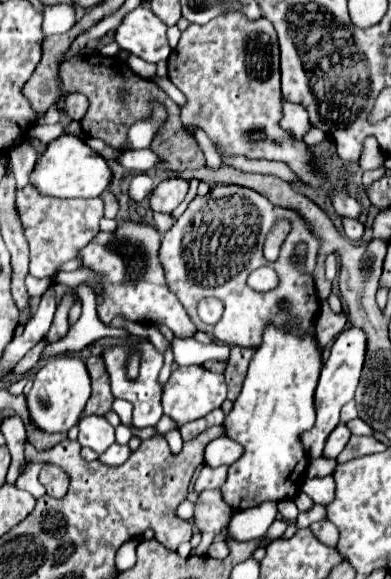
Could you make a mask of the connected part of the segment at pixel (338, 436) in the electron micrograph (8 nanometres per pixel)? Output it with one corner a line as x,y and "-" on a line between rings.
339,424
335,428
335,432
331,432
331,436
327,438
327,448
323,452
325,458
337,458
341,448
345,448
345,444
349,442
351,438
351,430
345,426
345,424

